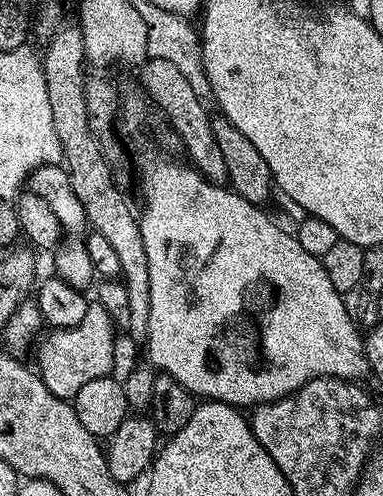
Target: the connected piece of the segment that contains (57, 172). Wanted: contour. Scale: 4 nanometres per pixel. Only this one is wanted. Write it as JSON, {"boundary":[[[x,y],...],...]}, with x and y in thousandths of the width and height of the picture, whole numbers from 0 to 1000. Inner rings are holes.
{"boundary":[[[162,331],[149,335],[107,335],[81,345],[73,353],[76,389],[104,395],[146,427],[146,444],[157,444],[167,486],[149,498],[141,520],[138,550],[154,560],[164,560],[178,573],[188,573],[198,583],[222,587],[225,575],[235,567],[248,567],[251,554],[240,540],[240,524],[230,524],[230,500],[219,474],[230,464],[230,450],[219,427],[219,417],[209,411],[206,397],[188,383],[188,363],[180,361],[180,347]]]}

